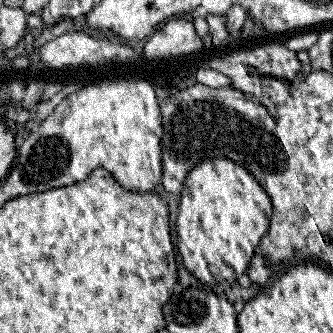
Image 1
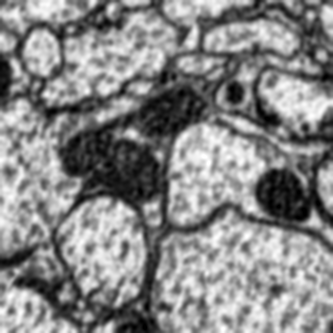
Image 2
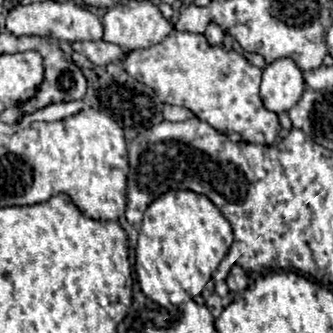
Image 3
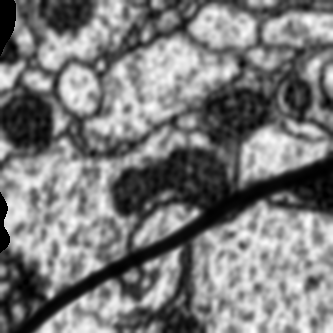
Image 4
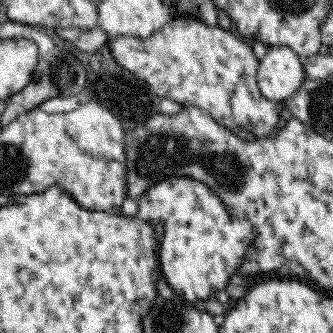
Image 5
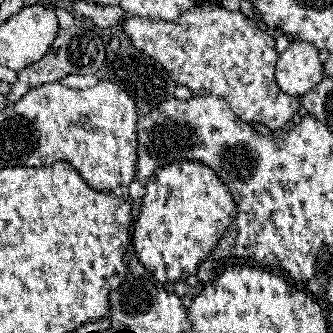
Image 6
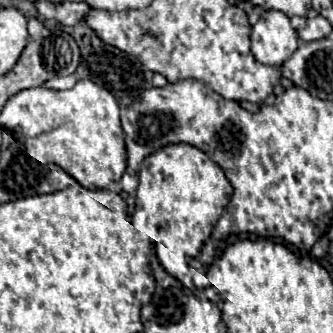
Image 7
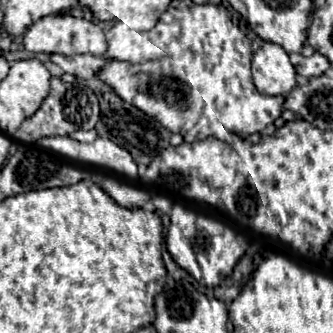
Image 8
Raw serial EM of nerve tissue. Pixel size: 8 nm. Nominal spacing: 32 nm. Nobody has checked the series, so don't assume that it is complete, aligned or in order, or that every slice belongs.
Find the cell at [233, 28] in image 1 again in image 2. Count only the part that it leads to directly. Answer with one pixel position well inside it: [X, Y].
[112, 10]

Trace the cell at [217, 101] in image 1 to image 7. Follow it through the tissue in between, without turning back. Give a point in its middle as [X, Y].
[290, 163]

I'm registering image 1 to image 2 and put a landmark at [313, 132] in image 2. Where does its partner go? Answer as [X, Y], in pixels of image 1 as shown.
[17, 92]

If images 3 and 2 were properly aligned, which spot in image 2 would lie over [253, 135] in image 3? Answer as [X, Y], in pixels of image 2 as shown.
[64, 102]

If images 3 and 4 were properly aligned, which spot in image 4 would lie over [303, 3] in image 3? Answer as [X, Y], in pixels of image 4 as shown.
[56, 5]

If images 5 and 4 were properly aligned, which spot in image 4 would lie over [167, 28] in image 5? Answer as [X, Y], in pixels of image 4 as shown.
[189, 40]

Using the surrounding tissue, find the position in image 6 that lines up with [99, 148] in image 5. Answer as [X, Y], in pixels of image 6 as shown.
[111, 127]

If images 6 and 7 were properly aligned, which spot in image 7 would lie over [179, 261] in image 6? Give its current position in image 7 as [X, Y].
[182, 247]

